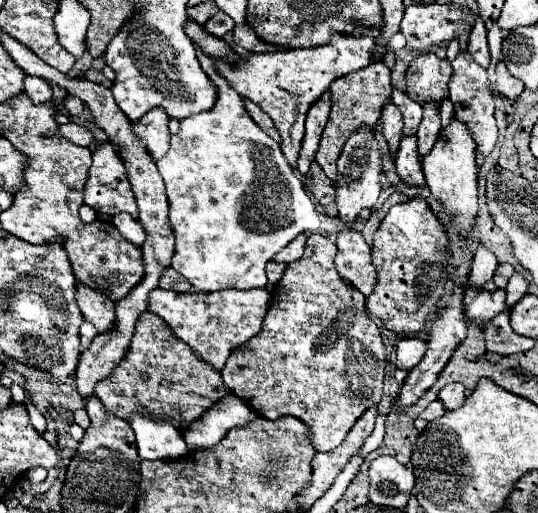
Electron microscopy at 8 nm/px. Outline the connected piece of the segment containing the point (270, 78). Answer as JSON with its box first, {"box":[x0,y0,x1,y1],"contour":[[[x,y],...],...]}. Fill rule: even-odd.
{"box":[215,21,383,167],"contour":[[[383,21],[379,25],[369,27],[365,33],[335,33],[327,45],[321,47],[307,47],[307,49],[289,49],[279,53],[263,53],[251,55],[243,59],[243,65],[223,65],[223,61],[215,61],[231,87],[245,99],[255,101],[275,123],[281,133],[281,149],[287,161],[295,167],[295,159],[299,155],[299,145],[303,139],[305,129],[305,115],[309,107],[319,99],[319,95],[329,89],[329,85],[357,69],[363,69],[373,63],[375,59],[375,45],[379,41],[383,29]]]}

